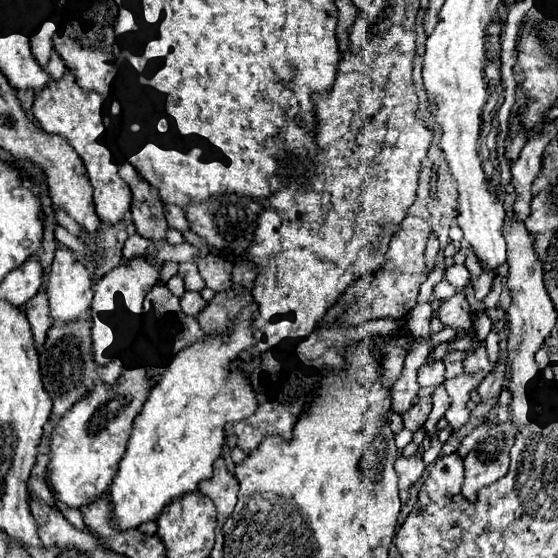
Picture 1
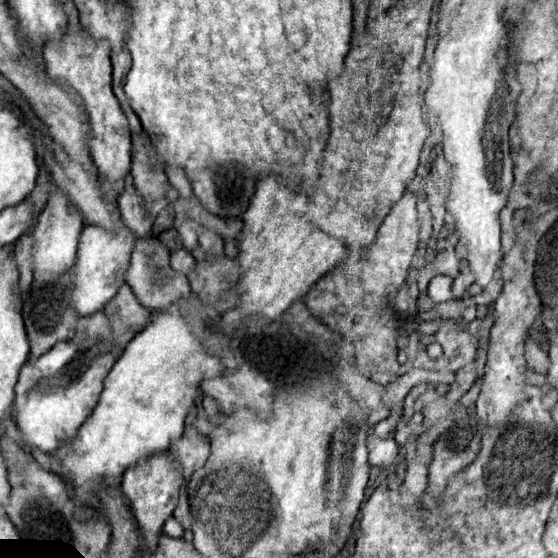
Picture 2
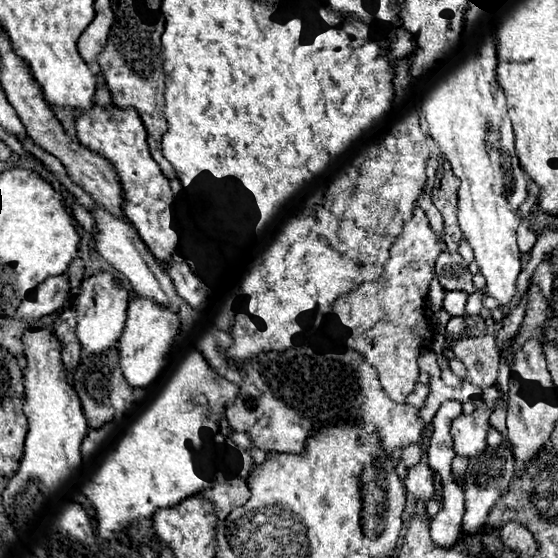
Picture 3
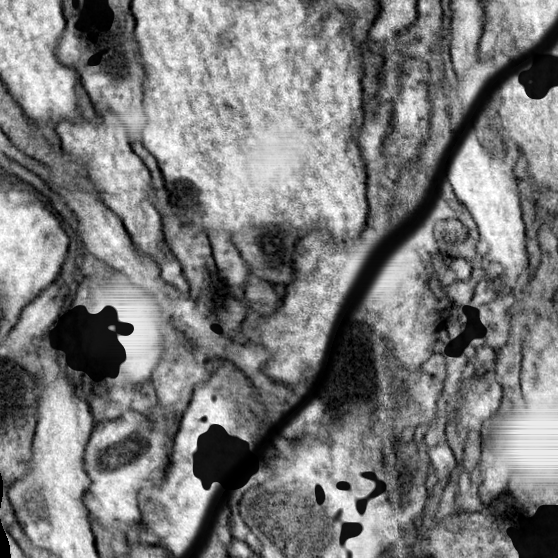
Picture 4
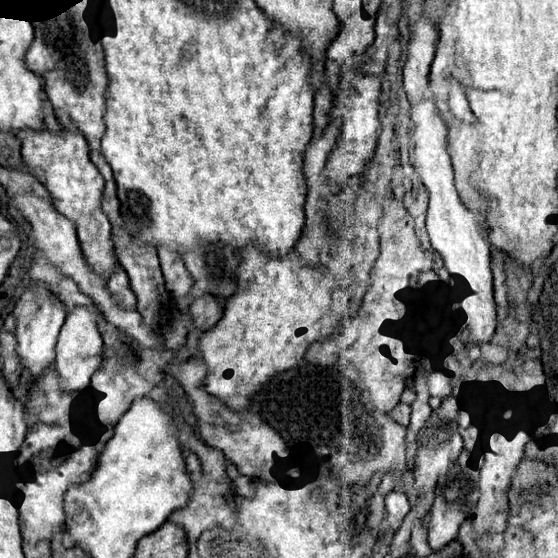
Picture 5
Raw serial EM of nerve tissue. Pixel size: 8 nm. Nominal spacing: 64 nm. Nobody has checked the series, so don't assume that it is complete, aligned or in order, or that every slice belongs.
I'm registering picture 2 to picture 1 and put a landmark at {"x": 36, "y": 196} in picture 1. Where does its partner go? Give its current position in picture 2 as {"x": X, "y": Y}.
{"x": 37, "y": 136}

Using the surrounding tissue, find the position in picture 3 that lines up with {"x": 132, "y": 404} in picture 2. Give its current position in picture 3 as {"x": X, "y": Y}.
{"x": 155, "y": 437}

